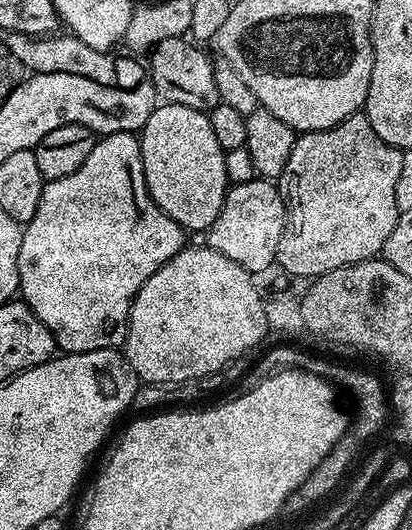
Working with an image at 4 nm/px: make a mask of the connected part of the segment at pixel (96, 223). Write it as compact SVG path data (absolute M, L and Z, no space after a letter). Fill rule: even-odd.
M112 132L96 139L89 158L73 174L44 183L37 214L23 228L18 295L41 318L64 353L122 349L135 295L169 258L183 251L183 236L185 229L161 211L149 194L139 136Z

